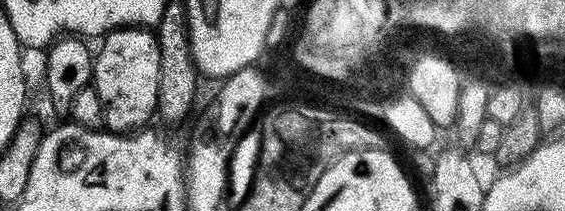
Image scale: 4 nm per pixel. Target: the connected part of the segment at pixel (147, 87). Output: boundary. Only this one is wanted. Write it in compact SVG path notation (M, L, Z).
M122 26L119 30L111 30L108 34L100 39L101 47L96 48L95 57L93 59L93 78L91 85L97 90L99 100L102 102L104 110L104 125L108 127L112 133L128 134L136 132L150 125L149 117L152 119L157 112L157 97L159 96L159 44L157 43L156 33L152 29L142 28L139 26Z

